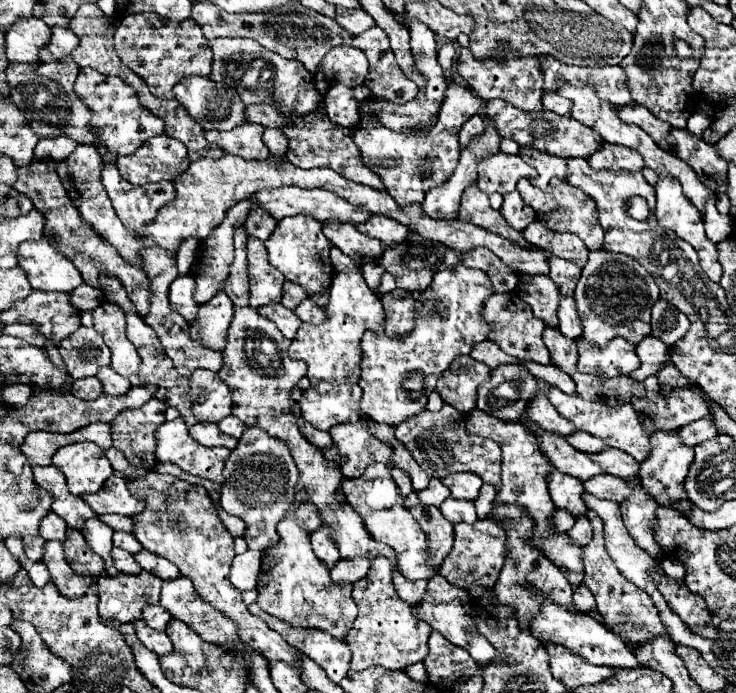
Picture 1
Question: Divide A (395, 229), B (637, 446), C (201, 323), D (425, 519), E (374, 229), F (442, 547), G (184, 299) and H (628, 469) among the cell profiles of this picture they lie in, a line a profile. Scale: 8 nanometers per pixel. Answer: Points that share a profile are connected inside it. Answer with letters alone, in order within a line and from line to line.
A E
B
C
D F
G
H

